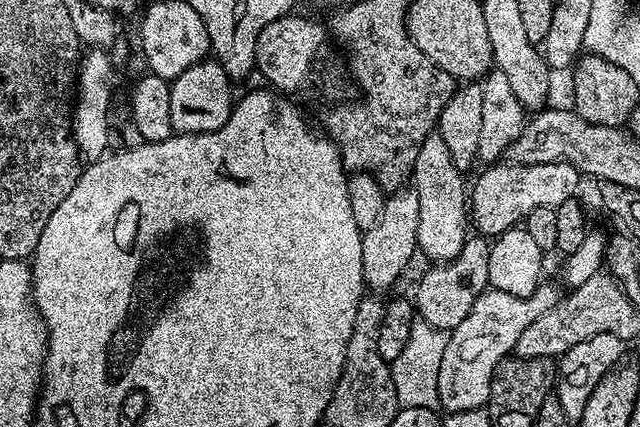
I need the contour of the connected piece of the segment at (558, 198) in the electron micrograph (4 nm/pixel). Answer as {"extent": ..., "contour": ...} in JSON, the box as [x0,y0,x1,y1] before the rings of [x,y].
{"extent":[467,161,579,239],"contour":[[[565,161],[553,163],[539,163],[538,165],[514,165],[512,163],[493,163],[477,177],[477,182],[472,182],[471,192],[467,197],[467,205],[471,210],[471,225],[478,234],[486,238],[495,239],[500,233],[514,228],[518,223],[524,222],[529,212],[537,207],[549,207],[556,209],[559,203],[570,200],[577,189],[579,174],[574,165],[568,165]]]}

